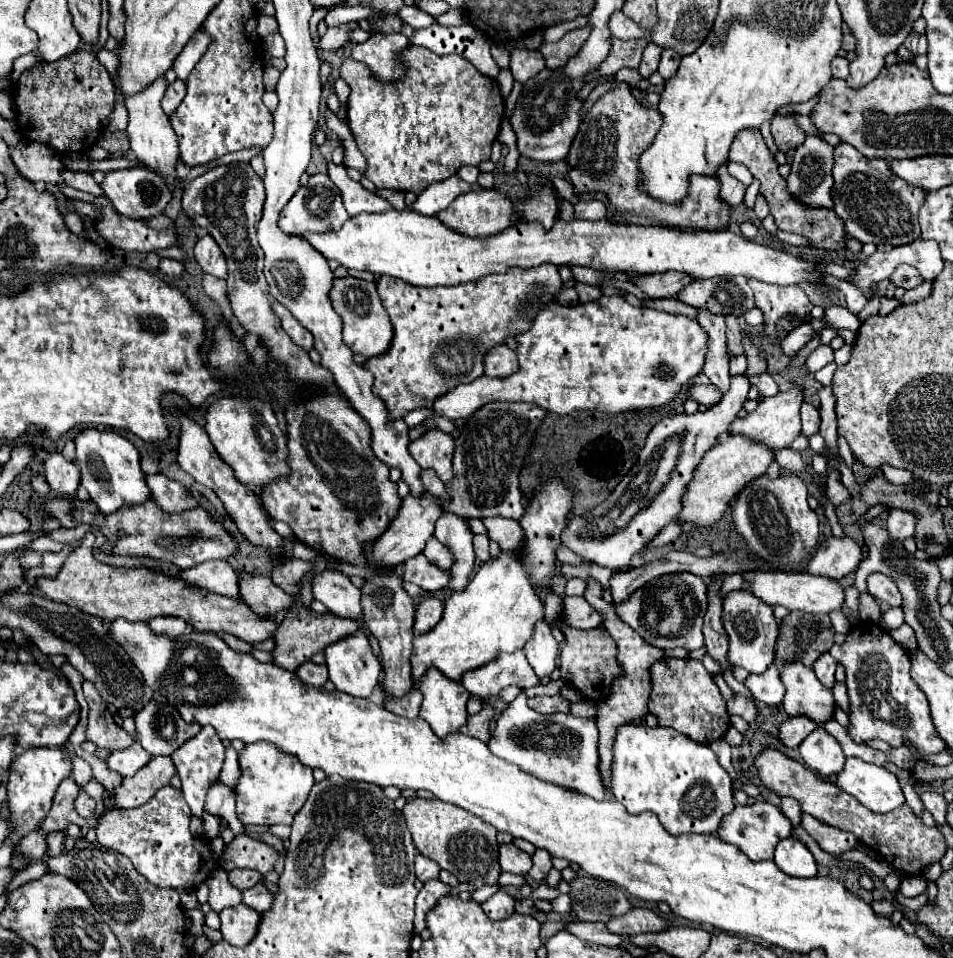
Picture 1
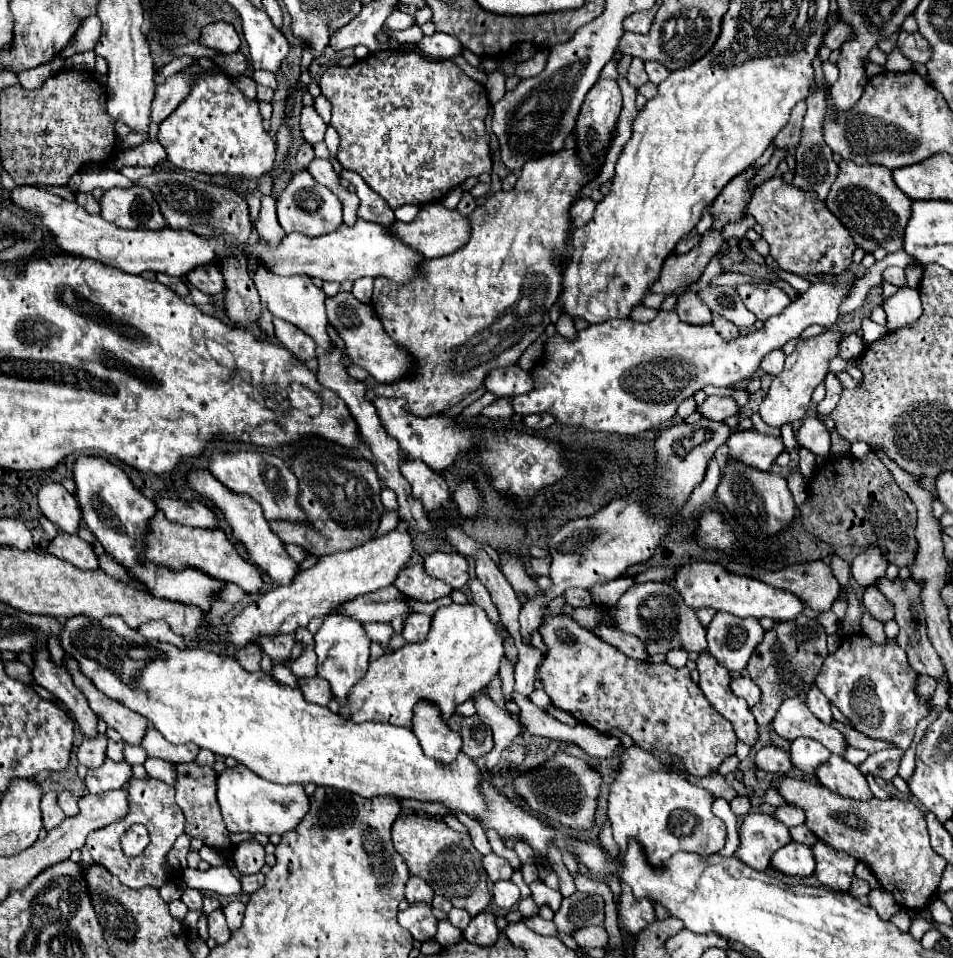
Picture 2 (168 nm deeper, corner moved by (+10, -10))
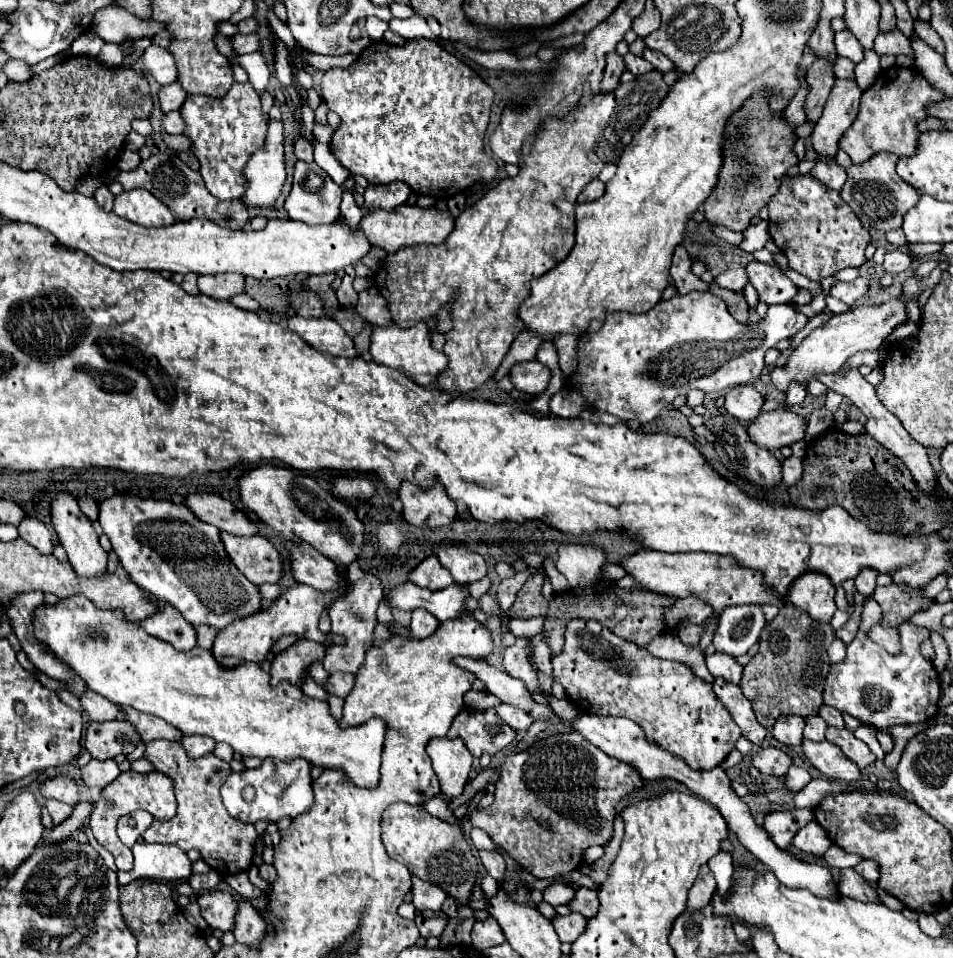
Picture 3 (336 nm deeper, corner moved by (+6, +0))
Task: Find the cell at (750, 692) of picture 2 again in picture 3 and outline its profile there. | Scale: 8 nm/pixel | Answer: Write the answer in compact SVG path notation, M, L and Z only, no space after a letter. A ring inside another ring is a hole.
M714 653L714 655L708 655L706 657L706 667L708 671L716 677L724 677L726 681L734 683L734 685L740 685L742 681L742 671L744 667L730 655L724 655L724 653Z

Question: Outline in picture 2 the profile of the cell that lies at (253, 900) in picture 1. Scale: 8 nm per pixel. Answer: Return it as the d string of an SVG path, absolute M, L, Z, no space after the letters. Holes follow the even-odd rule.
M232 901L230 905L224 907L224 915L226 915L226 923L228 923L230 931L236 931L242 925L244 909L246 909L246 905L240 903L240 901Z

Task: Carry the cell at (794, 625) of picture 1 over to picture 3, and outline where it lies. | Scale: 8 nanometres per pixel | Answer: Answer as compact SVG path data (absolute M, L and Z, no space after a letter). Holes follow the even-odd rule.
M786 605L772 623L768 623L758 639L758 653L744 667L742 693L752 701L756 719L762 727L772 729L774 721L782 713L794 713L810 717L818 713L822 705L824 677L830 669L828 645L834 639L830 623L816 621L808 613L798 611L794 605Z

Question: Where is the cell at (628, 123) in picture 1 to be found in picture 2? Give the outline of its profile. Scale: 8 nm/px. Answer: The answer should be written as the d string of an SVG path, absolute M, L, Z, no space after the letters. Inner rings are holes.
M598 79L588 91L582 111L576 121L574 137L580 143L578 153L582 159L600 155L608 147L622 109L622 95L616 79Z

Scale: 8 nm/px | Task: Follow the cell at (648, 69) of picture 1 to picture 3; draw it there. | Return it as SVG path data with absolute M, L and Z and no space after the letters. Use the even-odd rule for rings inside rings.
M628 53L628 55L624 57L624 63L626 63L626 69L628 69L630 73L634 73L636 77L638 77L638 75L646 75L646 73L652 71L652 63L648 63L648 61L644 61L642 57L636 57L636 55L632 55L632 53Z

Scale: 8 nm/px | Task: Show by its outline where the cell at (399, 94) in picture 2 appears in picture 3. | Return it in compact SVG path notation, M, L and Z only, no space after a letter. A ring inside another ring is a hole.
M410 39L402 47L386 43L370 45L350 67L332 67L324 73L322 97L330 111L342 119L330 143L334 157L350 173L360 173L370 183L388 185L402 181L414 193L440 197L456 195L476 181L490 183L496 177L498 165L484 149L494 91L474 69L432 39Z

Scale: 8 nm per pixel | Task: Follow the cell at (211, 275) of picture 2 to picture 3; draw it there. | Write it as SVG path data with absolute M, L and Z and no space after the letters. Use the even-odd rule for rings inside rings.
M218 273L218 275L200 275L198 277L200 293L212 299L230 299L236 293L244 291L244 277L238 273Z

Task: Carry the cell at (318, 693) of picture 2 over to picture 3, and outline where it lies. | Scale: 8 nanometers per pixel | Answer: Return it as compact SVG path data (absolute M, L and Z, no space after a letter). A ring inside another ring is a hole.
M332 673L324 685L326 693L336 695L336 697L346 697L352 691L354 685L354 675L352 673Z

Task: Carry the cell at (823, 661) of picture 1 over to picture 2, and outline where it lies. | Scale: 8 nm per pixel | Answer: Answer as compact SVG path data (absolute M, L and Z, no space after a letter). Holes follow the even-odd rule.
M812 685L812 689L808 691L808 701L806 701L806 705L808 705L808 709L810 709L822 723L830 725L830 723L834 721L832 711L830 711L830 703L828 703L828 699L826 699L824 695L820 695L820 689L818 689L818 687Z

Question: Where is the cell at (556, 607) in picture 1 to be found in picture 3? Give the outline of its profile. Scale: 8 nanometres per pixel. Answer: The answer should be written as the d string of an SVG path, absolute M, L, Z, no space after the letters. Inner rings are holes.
M570 619L564 637L566 643L562 653L552 657L552 677L566 689L568 699L578 709L592 715L616 715L632 719L642 727L650 743L678 755L686 765L692 765L692 769L712 769L720 765L734 749L738 737L742 735L740 727L734 723L722 701L712 693L712 685L694 675L694 671L684 663L654 657L642 647L616 637L610 633L610 629L592 619Z

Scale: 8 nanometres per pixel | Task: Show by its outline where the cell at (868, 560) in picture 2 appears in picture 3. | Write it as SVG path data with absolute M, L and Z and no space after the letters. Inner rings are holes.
M864 567L860 573L858 573L858 577L854 579L856 581L856 589L862 593L862 595L870 595L872 591L874 591L874 587L876 587L876 577L878 577L880 573L876 571L876 569L872 569L872 567Z

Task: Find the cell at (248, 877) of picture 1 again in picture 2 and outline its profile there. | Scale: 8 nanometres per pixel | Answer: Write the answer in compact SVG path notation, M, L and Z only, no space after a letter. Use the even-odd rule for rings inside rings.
M254 873L254 875L244 875L242 877L242 891L254 893L264 885L264 873Z

